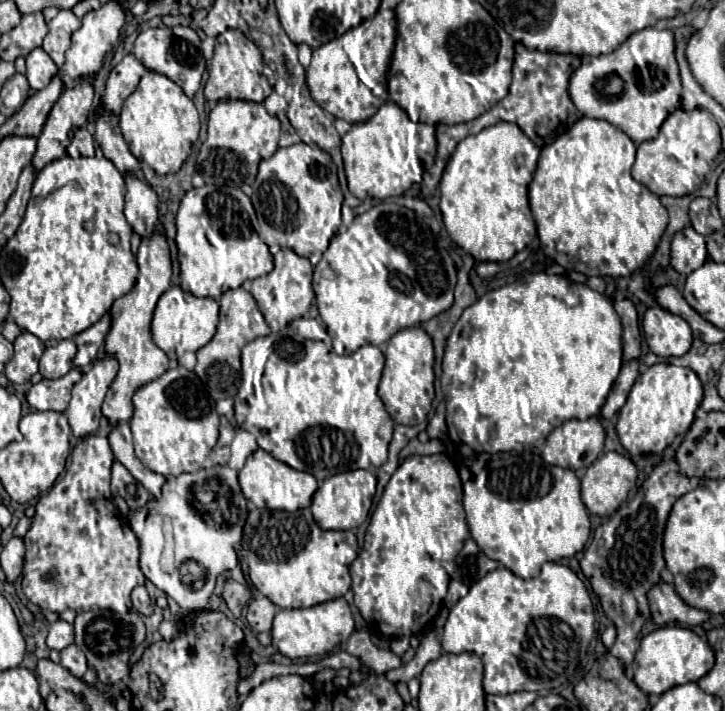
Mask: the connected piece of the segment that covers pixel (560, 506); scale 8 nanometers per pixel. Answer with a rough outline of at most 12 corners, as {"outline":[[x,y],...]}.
{"outline":[[501,452],[465,486],[481,550],[519,578],[591,534],[573,470]]}

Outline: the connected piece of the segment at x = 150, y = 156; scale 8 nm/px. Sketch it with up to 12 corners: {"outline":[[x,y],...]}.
{"outline":[[153,70],[123,102],[119,128],[157,174],[177,172],[199,112]]}

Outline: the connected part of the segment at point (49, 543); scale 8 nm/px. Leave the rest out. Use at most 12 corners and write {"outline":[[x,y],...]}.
{"outline":[[91,434],[41,494],[23,592],[61,614],[131,610],[139,542]]}

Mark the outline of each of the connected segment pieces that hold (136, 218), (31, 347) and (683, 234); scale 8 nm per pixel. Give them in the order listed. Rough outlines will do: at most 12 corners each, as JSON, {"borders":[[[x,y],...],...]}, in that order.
{"borders":[[[125,174],[125,216],[139,234],[157,226],[157,194]],[[21,332],[5,364],[13,384],[27,382],[39,368],[45,342]],[[691,226],[671,242],[671,266],[691,274],[707,260],[705,238]]]}

